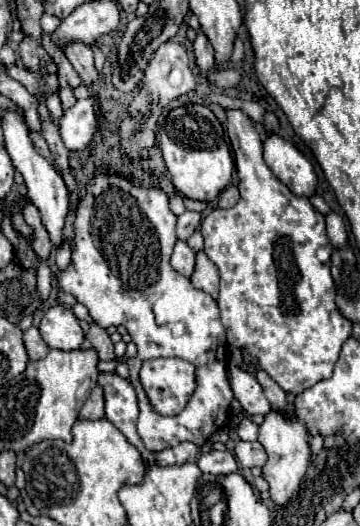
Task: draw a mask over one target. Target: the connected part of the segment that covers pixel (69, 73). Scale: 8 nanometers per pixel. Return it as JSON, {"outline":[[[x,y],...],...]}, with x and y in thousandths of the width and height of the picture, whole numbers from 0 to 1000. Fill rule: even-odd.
{"outline":[[[119,63],[119,67],[114,67],[114,86],[119,86],[119,93],[131,97],[131,105],[136,105],[136,108],[153,116],[153,124],[158,124],[158,143],[164,143],[169,165],[197,165],[197,169],[219,165],[219,162],[225,162],[225,150],[219,150],[214,135],[197,127],[197,120],[192,120],[186,108],[175,105],[175,97],[158,93],[158,86],[147,82],[147,74],[142,74],[136,63]]]}

